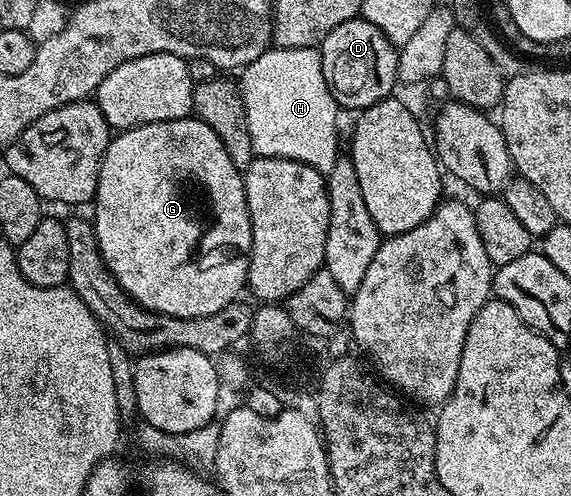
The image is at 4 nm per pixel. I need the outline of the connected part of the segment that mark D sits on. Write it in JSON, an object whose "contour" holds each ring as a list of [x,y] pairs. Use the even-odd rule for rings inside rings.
{"contour":[[[362,17],[342,21],[319,45],[322,73],[330,93],[341,108],[349,107],[352,113],[359,113],[364,108],[378,101],[389,98],[398,87],[396,70],[399,67],[398,49],[378,29]]]}

